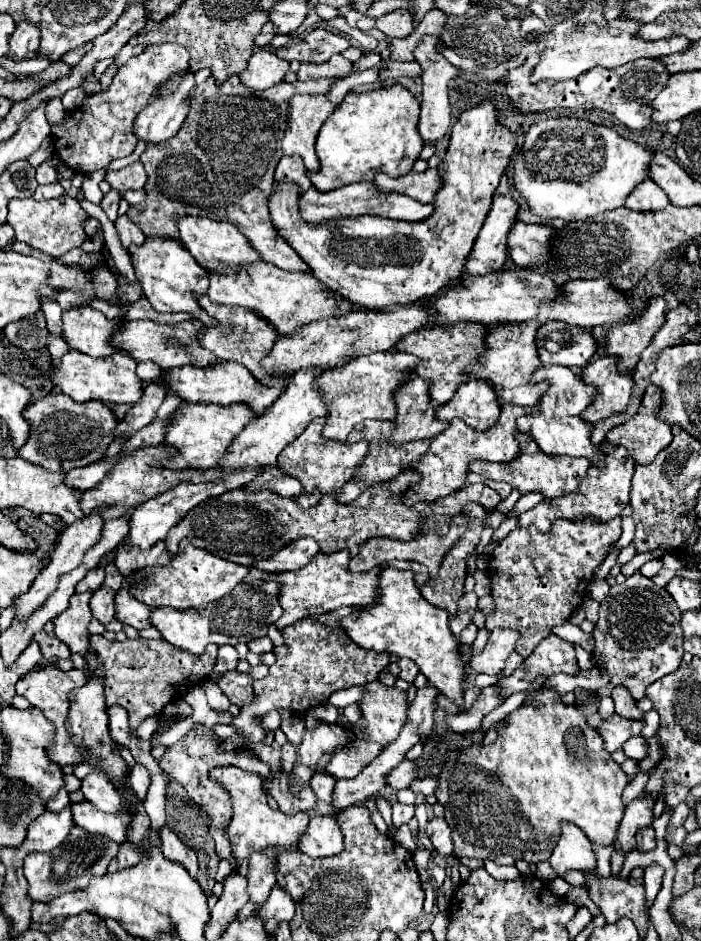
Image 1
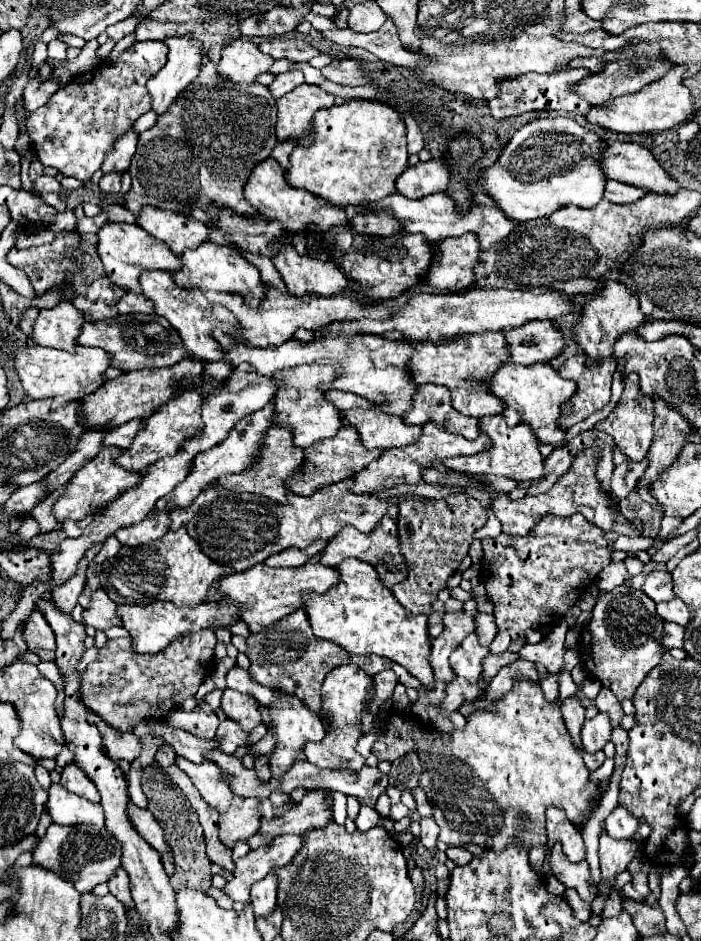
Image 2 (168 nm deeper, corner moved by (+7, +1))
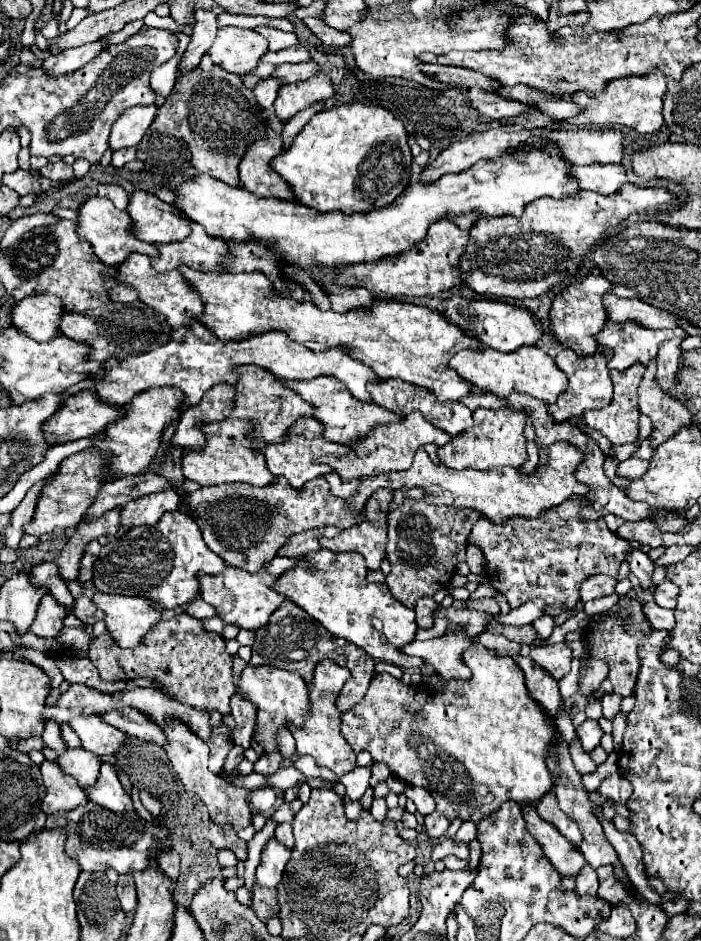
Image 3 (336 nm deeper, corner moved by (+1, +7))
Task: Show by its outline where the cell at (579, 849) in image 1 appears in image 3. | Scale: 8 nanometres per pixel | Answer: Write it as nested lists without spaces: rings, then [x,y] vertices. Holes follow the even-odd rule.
[[[554,793],[544,795],[544,797],[540,799],[540,805],[536,805],[536,809],[538,809],[538,815],[540,815],[542,819],[550,821],[570,843],[574,843],[576,847],[580,845],[582,833],[580,833],[578,825],[558,807],[558,801],[556,801],[556,795],[554,795]]]

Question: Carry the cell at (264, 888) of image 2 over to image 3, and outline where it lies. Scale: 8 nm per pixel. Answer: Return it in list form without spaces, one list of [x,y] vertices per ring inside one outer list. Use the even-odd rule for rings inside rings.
[[[270,839],[262,851],[262,859],[256,869],[258,885],[274,889],[282,879],[288,859],[290,859],[290,851],[284,849],[284,845],[280,845],[276,839]]]

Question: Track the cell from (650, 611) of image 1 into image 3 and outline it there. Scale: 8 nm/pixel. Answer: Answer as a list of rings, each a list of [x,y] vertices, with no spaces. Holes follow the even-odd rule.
[[[620,597],[620,601],[608,611],[604,619],[600,619],[588,633],[586,641],[590,645],[590,655],[604,661],[610,667],[608,679],[614,685],[614,691],[622,697],[630,697],[636,687],[636,677],[640,673],[640,657],[638,657],[638,647],[640,639],[648,637],[652,633],[652,625],[648,617],[642,611],[642,603],[630,597]]]

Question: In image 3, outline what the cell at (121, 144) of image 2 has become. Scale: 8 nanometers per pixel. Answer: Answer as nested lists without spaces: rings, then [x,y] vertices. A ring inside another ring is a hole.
[[[156,105],[126,109],[112,127],[110,141],[108,141],[110,149],[118,151],[124,147],[136,147],[144,137],[144,133],[148,131],[154,115],[156,115]]]

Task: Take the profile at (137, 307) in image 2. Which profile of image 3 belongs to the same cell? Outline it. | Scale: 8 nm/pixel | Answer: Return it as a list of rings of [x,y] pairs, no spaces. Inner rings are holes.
[[[116,285],[112,291],[110,291],[110,297],[112,301],[122,301],[122,303],[132,303],[138,299],[138,293],[136,289],[128,287],[128,285]]]

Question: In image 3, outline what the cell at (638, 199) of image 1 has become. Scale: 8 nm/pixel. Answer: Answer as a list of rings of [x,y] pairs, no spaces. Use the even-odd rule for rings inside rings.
[[[588,165],[572,167],[572,175],[578,179],[582,189],[596,191],[602,195],[612,195],[622,189],[626,179],[626,169],[622,165]]]

